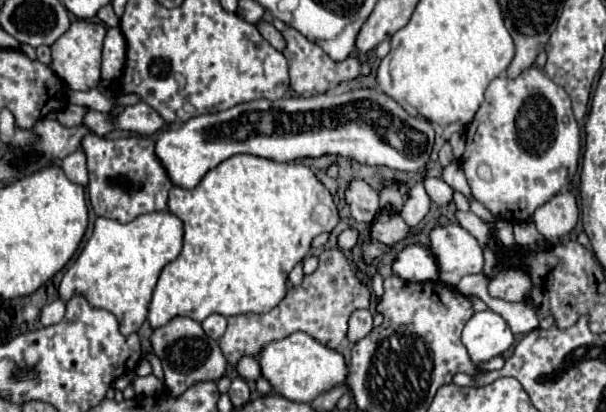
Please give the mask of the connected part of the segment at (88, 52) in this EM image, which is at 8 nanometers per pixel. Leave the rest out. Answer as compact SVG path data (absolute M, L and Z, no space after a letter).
M75 21L71 23L69 31L63 33L53 45L51 45L51 67L53 71L65 81L65 85L73 91L89 91L101 83L101 49L105 39L105 25L93 23L93 21Z

